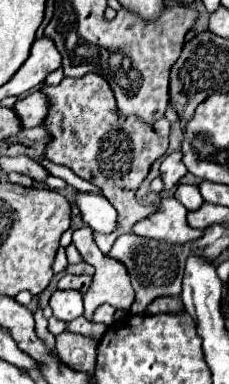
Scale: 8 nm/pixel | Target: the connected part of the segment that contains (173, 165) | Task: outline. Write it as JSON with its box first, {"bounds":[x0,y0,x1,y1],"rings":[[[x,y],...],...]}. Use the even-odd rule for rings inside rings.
{"bounds":[161,151,187,191],"rings":[[[173,151],[173,153],[163,157],[163,161],[161,161],[161,179],[163,179],[167,191],[173,189],[185,175],[187,175],[187,169],[185,169],[185,165],[181,161],[179,151]]]}

